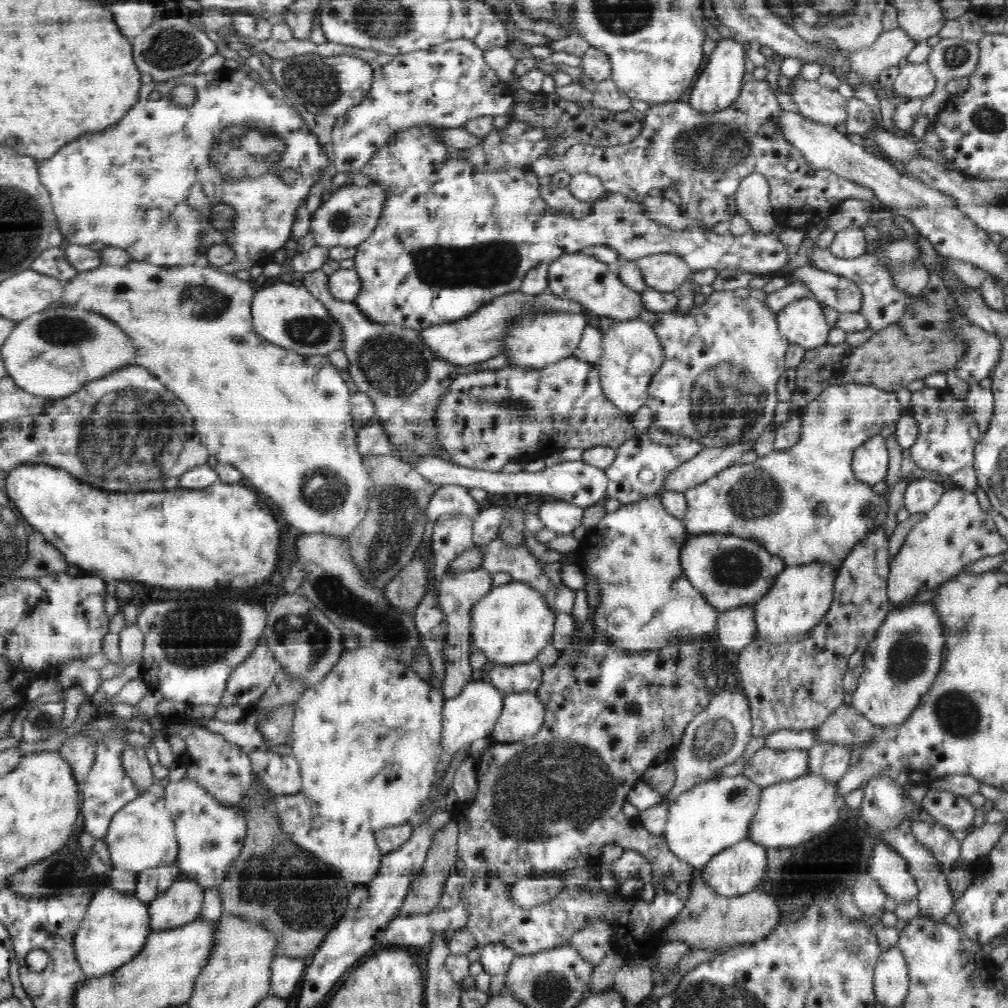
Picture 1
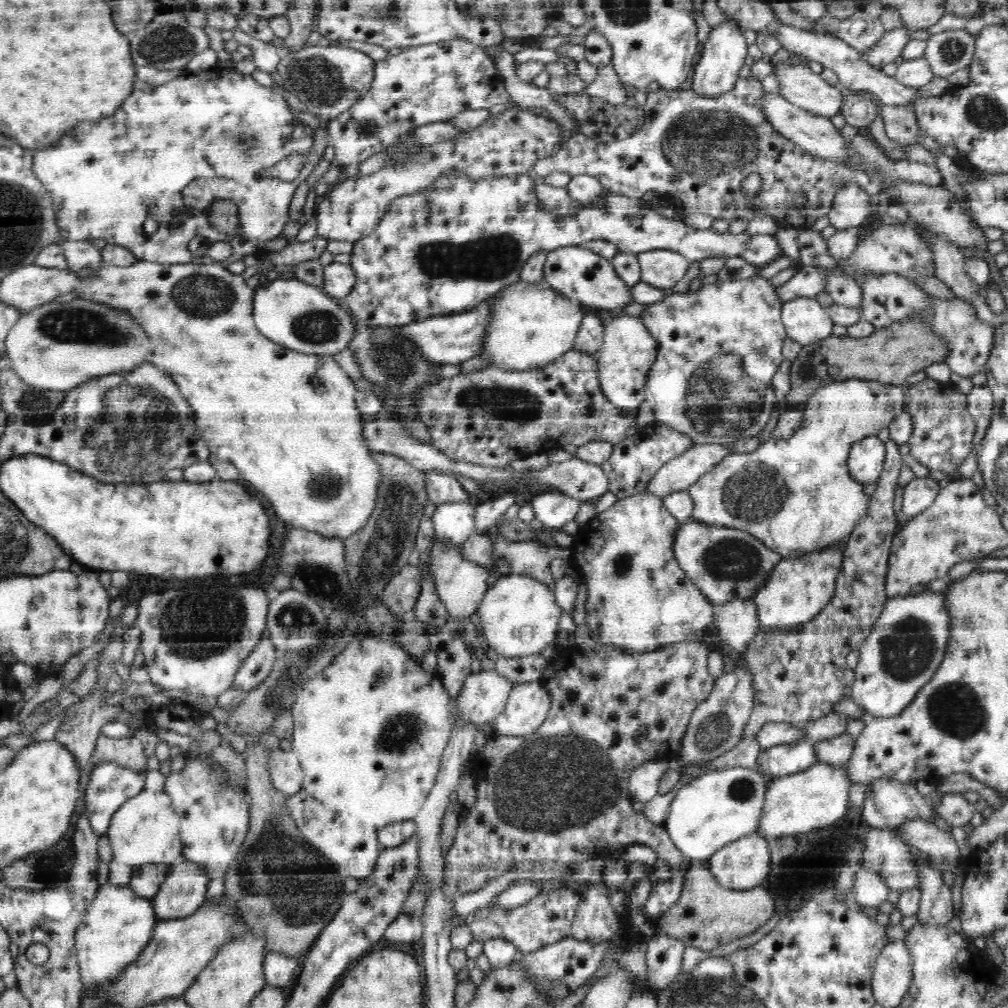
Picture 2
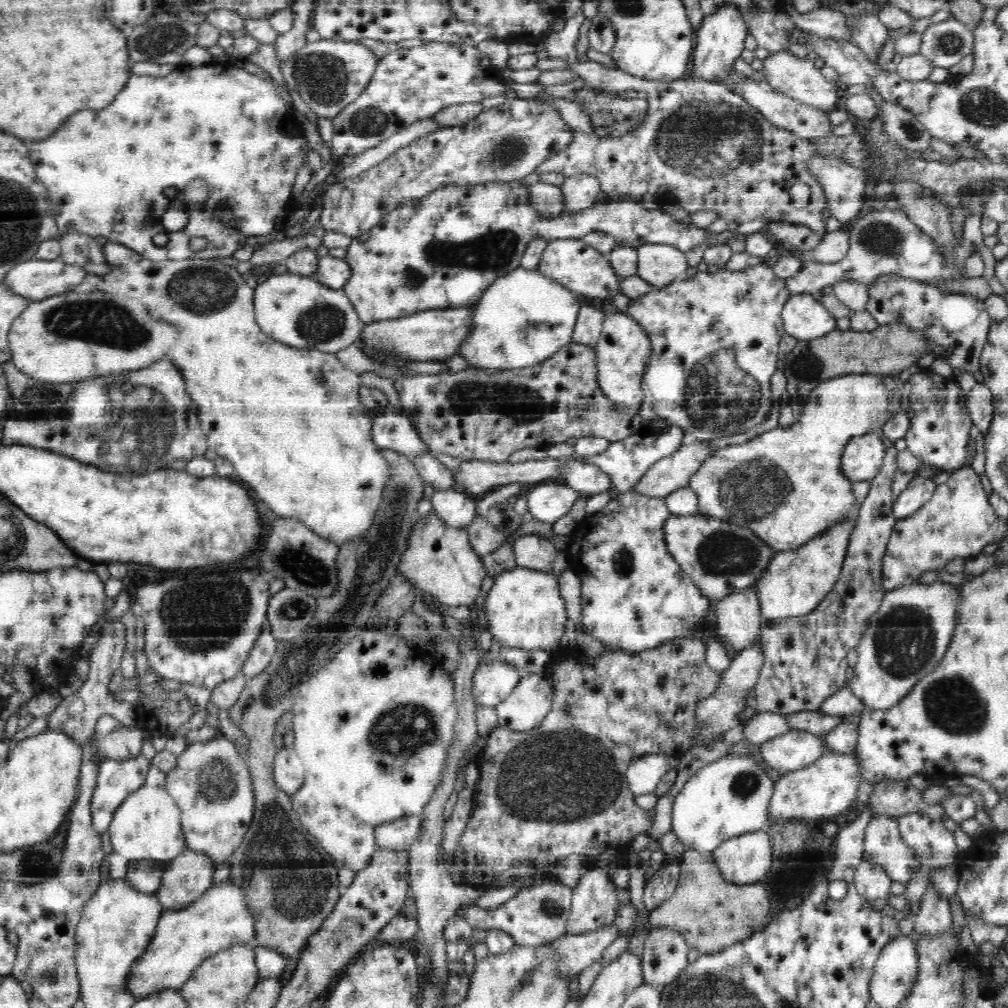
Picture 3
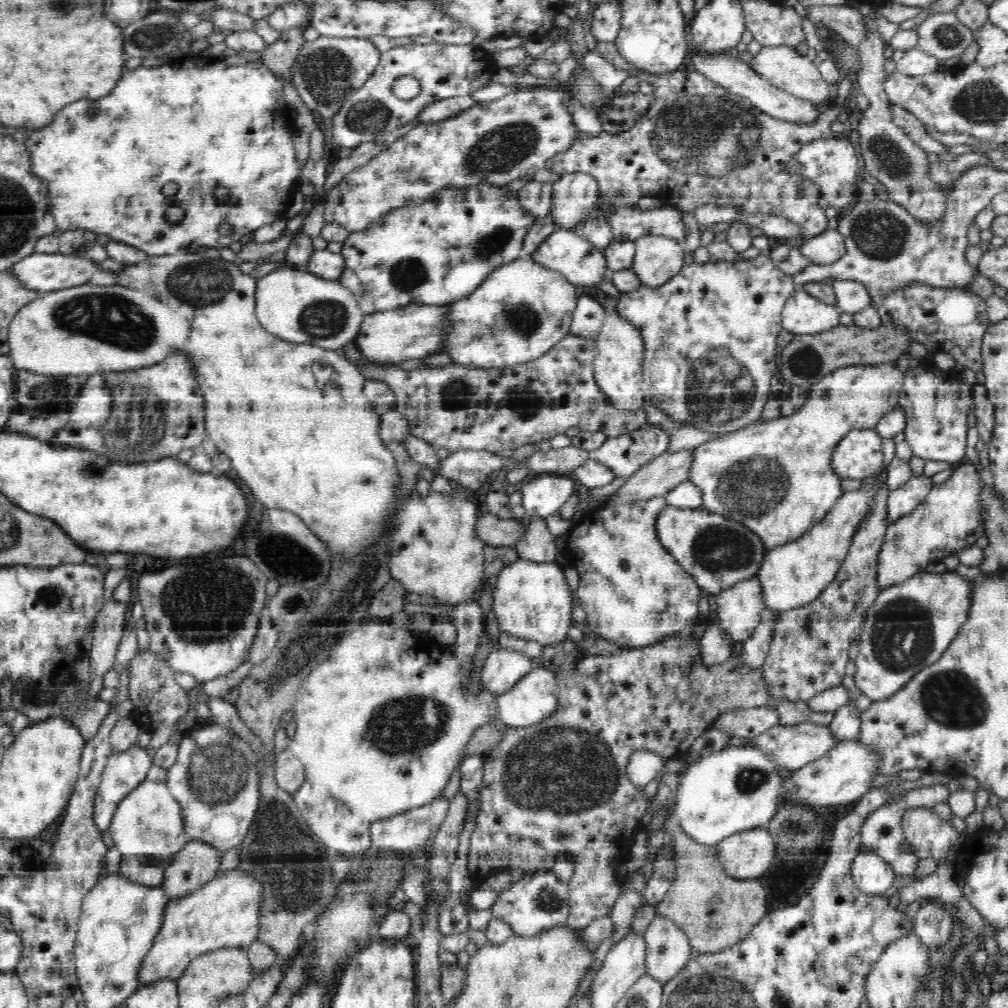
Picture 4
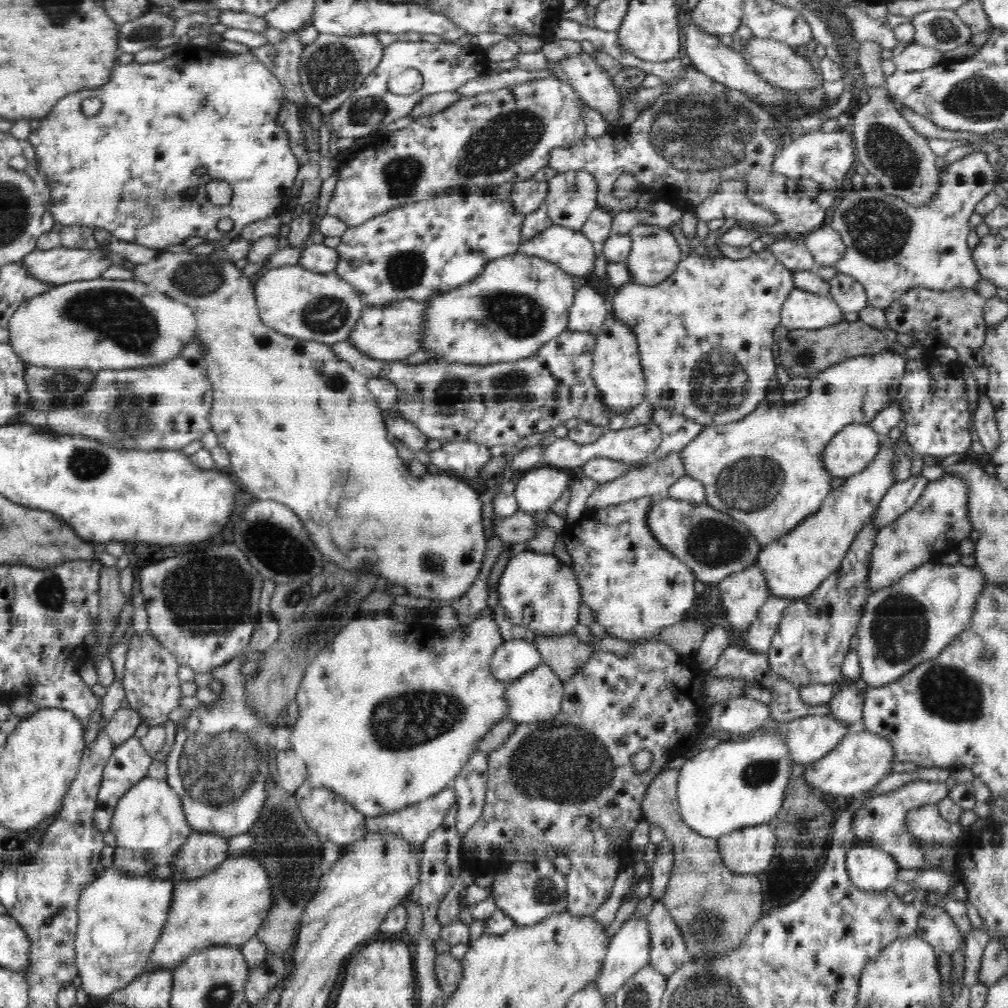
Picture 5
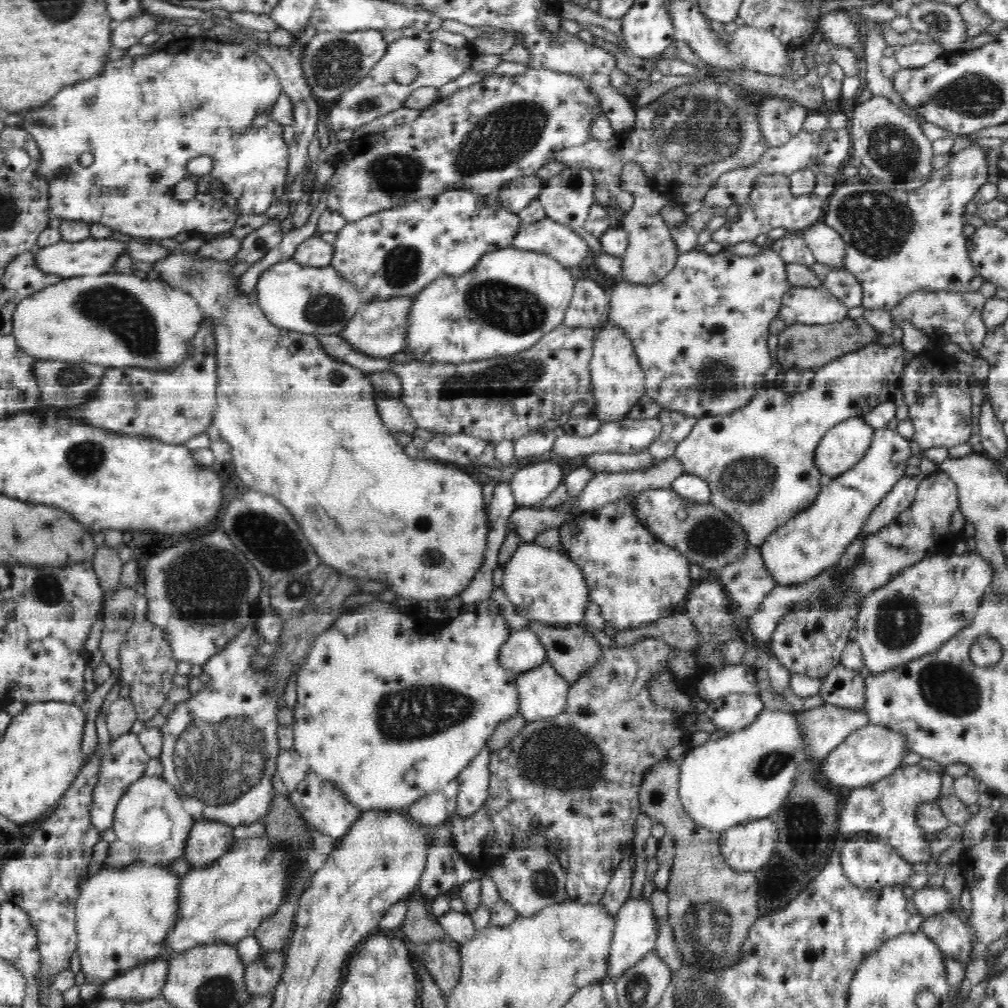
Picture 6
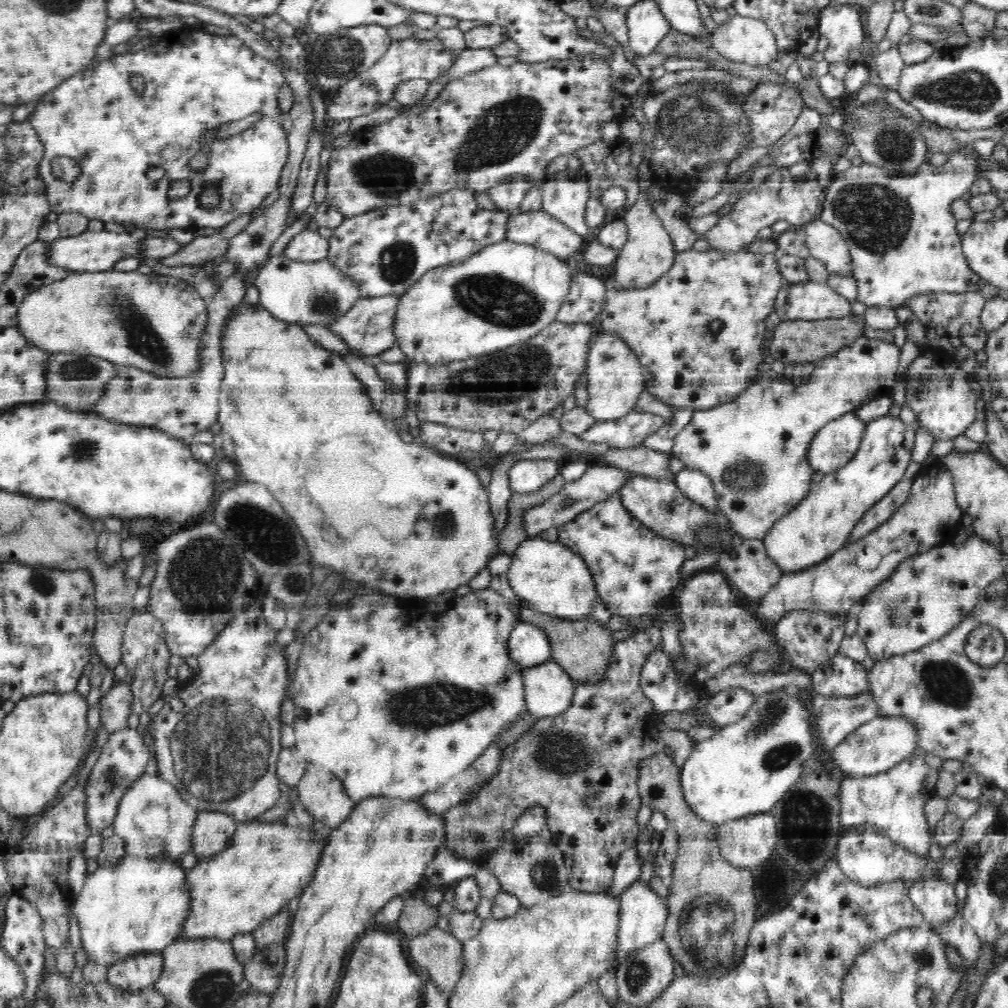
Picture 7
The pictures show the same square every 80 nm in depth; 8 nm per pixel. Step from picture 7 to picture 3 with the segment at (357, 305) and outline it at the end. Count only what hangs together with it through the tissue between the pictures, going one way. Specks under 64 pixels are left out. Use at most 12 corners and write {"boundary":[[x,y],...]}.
{"boundary":[[471,307],[366,323],[359,341],[397,360],[459,355]]}

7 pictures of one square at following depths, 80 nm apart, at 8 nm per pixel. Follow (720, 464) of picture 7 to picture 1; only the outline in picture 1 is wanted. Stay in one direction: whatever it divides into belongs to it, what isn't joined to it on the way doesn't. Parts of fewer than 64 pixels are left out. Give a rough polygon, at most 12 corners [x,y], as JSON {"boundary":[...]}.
{"boundary":[[825,388],[792,448],[683,493],[688,534],[838,570],[886,524],[856,448],[896,393]]}

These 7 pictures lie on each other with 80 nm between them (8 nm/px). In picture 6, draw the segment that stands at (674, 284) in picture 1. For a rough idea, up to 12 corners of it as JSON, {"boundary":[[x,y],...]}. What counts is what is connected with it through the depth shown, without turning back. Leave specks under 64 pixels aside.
{"boundary":[[638,163],[621,173],[635,196],[619,280],[656,284],[680,256],[660,209],[670,200]]}

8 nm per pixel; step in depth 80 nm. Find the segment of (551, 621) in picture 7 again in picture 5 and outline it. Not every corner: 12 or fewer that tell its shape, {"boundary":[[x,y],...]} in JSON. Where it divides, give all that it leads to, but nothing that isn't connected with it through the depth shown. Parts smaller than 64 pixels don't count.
{"boundary":[[573,630],[535,635],[543,662],[563,681],[595,653]]}

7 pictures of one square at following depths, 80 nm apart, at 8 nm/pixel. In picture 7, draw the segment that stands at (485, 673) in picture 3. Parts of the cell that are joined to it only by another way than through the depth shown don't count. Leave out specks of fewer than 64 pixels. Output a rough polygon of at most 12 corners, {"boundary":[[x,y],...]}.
{"boundary":[[519,621],[508,653],[525,669],[550,661],[552,645],[538,627]]}

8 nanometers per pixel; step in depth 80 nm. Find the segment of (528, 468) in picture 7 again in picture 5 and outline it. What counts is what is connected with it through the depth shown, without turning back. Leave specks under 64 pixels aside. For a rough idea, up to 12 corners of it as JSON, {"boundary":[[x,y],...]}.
{"boundary":[[547,466],[517,477],[520,511],[549,512],[570,489],[566,470]]}

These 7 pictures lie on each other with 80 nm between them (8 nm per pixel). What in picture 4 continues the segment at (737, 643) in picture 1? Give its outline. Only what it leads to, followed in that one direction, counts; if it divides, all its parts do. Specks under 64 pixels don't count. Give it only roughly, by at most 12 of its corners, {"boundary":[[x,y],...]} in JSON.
{"boundary":[[759,575],[717,595],[718,626],[750,638],[766,607]]}

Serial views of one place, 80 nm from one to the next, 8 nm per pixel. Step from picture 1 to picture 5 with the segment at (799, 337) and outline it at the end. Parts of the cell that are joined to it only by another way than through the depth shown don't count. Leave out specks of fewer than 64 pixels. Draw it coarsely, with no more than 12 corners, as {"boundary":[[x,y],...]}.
{"boundary":[[794,287],[784,301],[781,324],[814,330],[843,320],[830,295]]}

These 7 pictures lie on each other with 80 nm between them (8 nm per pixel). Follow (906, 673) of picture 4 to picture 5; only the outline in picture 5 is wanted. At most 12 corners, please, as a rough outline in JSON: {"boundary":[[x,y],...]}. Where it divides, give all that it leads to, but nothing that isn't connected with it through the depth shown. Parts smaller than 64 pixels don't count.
{"boundary":[[926,561],[872,593],[867,687],[936,658],[970,624],[978,565]]}

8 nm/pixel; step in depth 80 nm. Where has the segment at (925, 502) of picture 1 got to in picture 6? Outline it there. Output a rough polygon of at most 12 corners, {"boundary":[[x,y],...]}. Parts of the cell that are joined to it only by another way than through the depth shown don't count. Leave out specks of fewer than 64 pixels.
{"boundary":[[922,475],[903,477],[868,516],[859,536],[894,522],[913,502]]}

